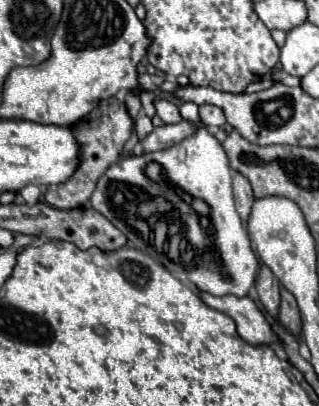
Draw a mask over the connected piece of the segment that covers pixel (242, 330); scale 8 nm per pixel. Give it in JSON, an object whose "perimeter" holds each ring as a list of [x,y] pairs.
{"perimeter":[[[200,292],[200,298],[210,308],[230,316],[236,322],[236,330],[244,342],[248,342],[252,346],[280,344],[280,340],[272,332],[266,316],[260,312],[260,308],[256,306],[256,302],[252,298],[248,298],[248,296],[238,298],[232,294],[218,298],[218,296],[212,296],[208,292]]]}

